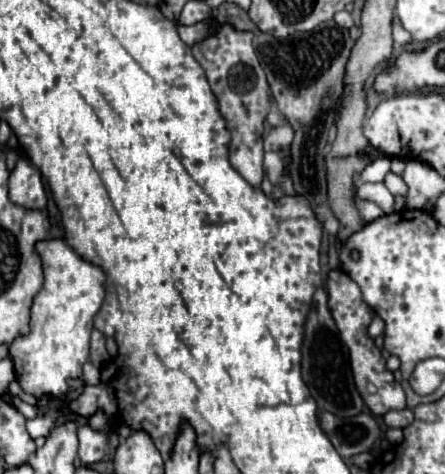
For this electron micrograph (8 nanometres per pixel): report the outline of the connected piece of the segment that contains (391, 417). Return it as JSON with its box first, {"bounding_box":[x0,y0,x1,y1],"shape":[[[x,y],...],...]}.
{"bounding_box":[383,408,413,428],"shape":[[[403,408],[403,410],[391,410],[391,412],[387,412],[387,414],[383,416],[383,420],[385,420],[385,424],[387,424],[389,428],[405,428],[405,426],[411,424],[413,412],[411,412],[409,408]]]}

